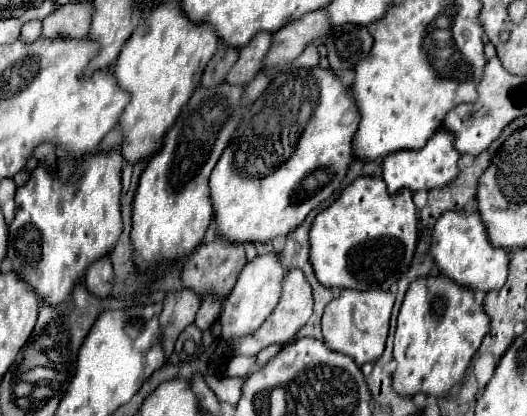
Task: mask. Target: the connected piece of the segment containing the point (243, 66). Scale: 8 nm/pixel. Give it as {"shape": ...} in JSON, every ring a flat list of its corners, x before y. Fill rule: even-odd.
{"shape":[[258,33,244,49,240,49,240,59,228,71,226,83,230,83,230,85,246,85,246,83,250,83,256,77,256,73,260,71,264,53,270,47,270,43,272,43,270,33]]}

